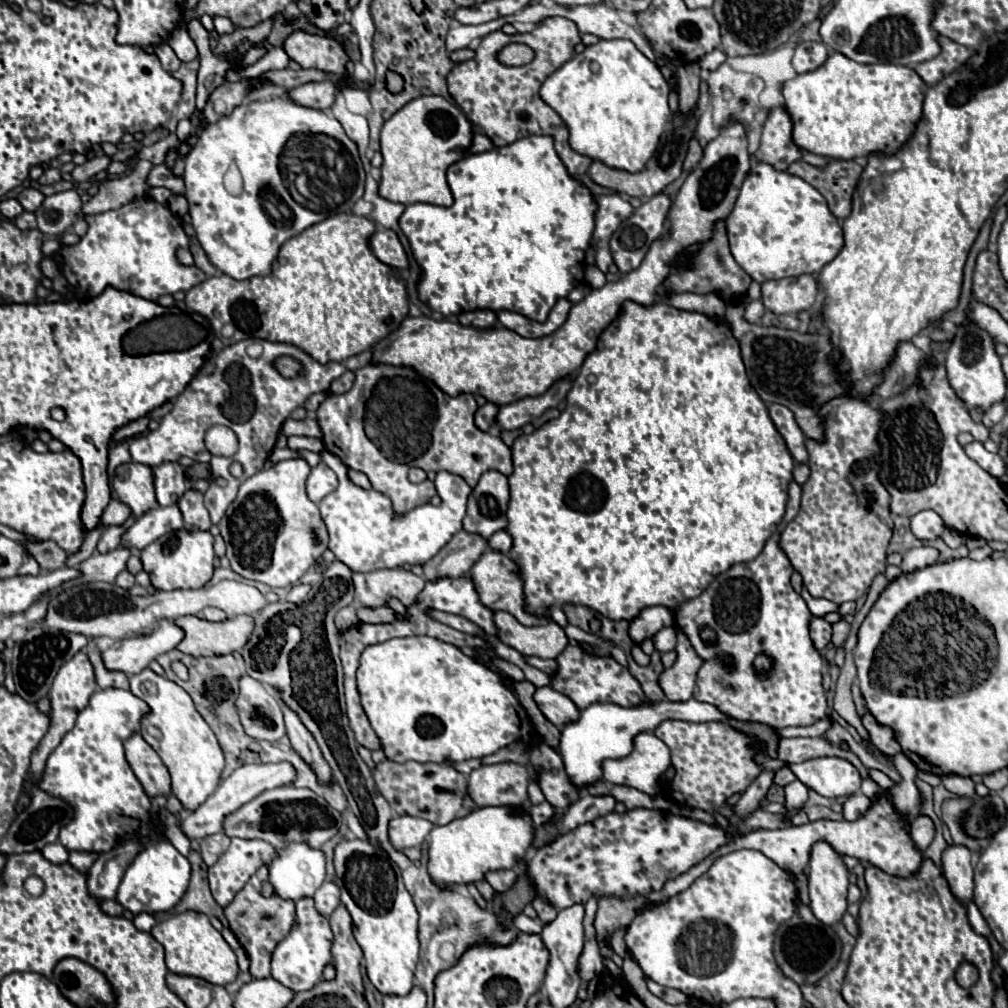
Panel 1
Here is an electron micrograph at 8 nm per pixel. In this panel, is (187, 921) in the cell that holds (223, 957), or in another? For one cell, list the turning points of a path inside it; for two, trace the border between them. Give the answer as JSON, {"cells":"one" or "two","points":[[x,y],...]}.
{"cells":"one","points":[[208,938]]}

